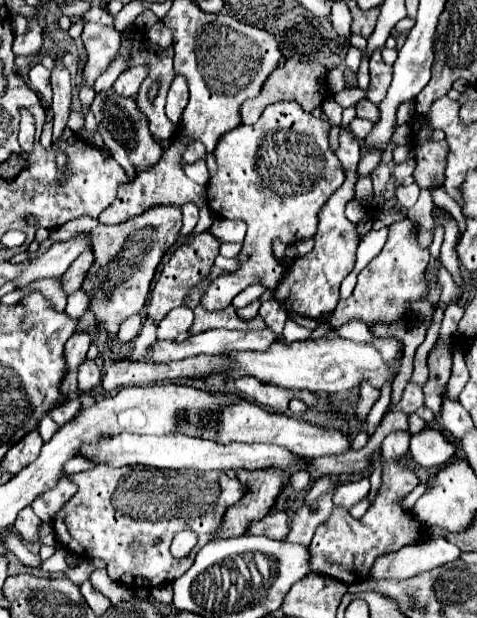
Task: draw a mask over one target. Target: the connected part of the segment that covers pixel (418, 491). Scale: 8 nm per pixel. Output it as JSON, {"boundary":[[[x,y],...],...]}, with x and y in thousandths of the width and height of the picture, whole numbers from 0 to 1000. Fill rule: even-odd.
{"boundary":[[[881,782],[872,790],[868,790],[860,799],[841,809],[839,817],[843,819],[843,824],[855,830],[864,828],[855,825],[864,825],[872,811],[889,799],[893,791],[895,785],[891,782]]]}

